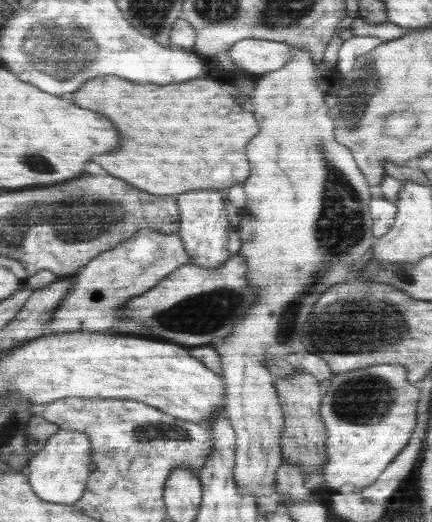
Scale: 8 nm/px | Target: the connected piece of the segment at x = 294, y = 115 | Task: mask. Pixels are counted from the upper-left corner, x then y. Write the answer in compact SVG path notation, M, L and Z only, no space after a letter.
M289 44L291 50L290 60L286 61L284 66L281 66L278 70L264 73L256 78L257 83L255 84L254 92L250 98L250 106L254 108L252 112L256 116L256 121L260 124L260 136L256 136L250 140L248 144L248 162L250 162L250 178L244 182L248 186L244 186L244 192L246 192L246 204L241 209L242 219L237 227L238 234L240 236L241 247L238 254L244 258L248 265L247 277L249 278L249 285L251 289L255 290L255 305L249 310L249 314L244 318L241 318L233 328L230 336L217 340L212 343L211 346L216 348L216 352L221 356L223 371L222 377L226 386L226 395L223 398L225 400L225 411L229 422L235 430L235 467L234 474L237 480L237 486L239 491L243 495L252 495L254 498L260 498L260 496L270 496L274 489L272 486L276 483L276 470L280 466L283 460L283 452L281 447L281 432L284 424L282 405L280 404L278 393L274 389L275 377L270 375L268 369L264 367L264 358L278 357L282 359L288 359L298 350L302 349L300 344L301 336L304 324L307 323L306 318L310 314L312 307L315 305L318 297L332 285L337 285L346 280L352 280L350 272L352 268L356 266L356 262L364 260L367 255L370 254L371 249L377 242L377 238L372 234L372 219L369 213L369 204L372 195L375 193L364 180L360 168L358 168L355 158L352 156L352 152L338 144L334 138L334 124L328 116L329 108L326 105L325 94L321 91L321 88L317 85L317 62L309 55L309 52L304 47L297 47L294 44Z

